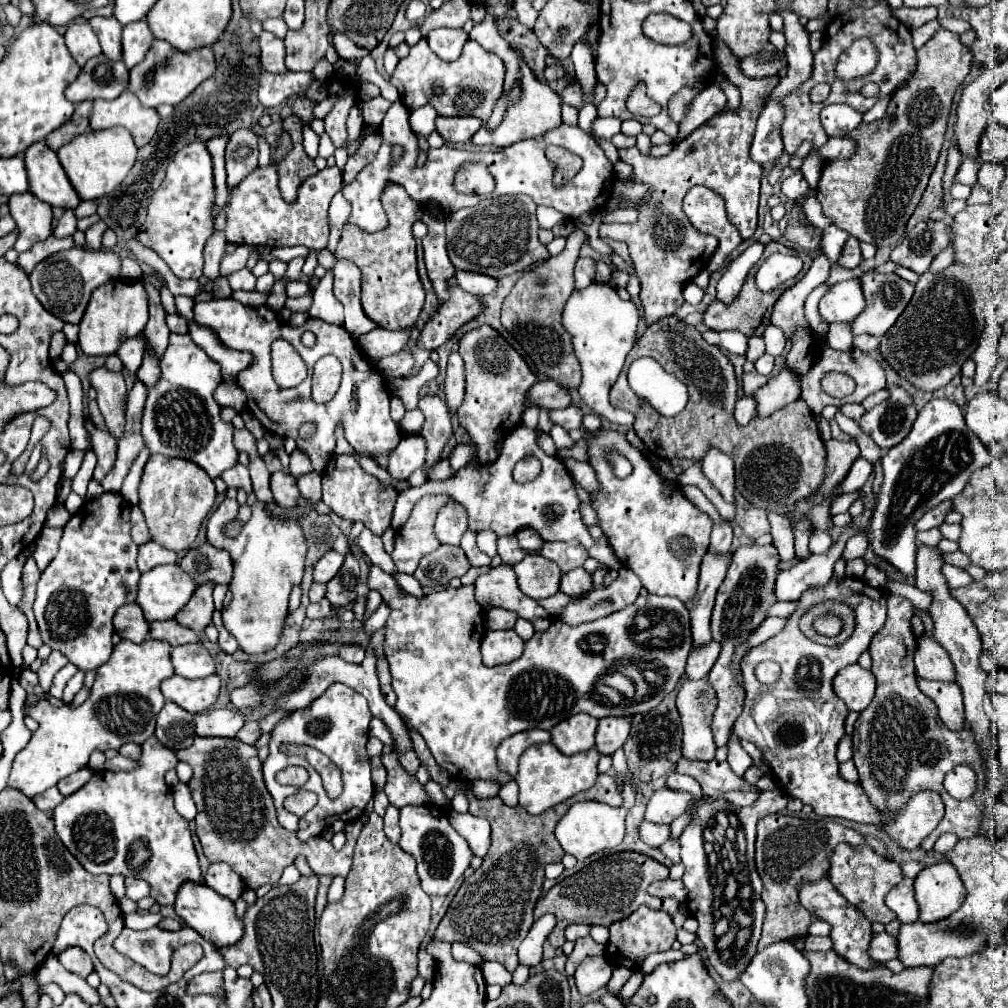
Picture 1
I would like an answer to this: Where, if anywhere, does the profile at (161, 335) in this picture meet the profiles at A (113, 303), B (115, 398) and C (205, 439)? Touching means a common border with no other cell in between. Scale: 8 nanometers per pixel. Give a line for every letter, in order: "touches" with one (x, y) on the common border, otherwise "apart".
A: touches (147, 304)
B: apart
C: touches (167, 345)

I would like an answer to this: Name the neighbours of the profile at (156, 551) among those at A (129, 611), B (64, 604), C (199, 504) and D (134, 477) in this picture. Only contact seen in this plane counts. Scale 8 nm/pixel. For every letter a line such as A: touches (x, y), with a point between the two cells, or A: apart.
A: apart
B: touches (136, 561)
C: touches (164, 547)
D: apart

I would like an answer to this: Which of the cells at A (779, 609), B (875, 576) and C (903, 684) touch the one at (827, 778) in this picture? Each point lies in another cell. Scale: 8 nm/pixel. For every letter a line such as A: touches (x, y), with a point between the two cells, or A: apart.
A: touches (795, 609)
B: touches (873, 586)
C: touches (906, 804)

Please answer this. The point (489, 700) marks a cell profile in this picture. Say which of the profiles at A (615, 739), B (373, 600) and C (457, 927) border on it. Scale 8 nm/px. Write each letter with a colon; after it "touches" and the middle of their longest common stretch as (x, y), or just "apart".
A: touches (609, 716)
B: touches (378, 593)
C: touches (436, 760)

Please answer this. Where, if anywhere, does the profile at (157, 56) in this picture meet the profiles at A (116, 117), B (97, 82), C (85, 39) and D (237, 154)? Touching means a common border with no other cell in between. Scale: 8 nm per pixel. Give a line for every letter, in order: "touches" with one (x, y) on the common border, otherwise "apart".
A: touches (139, 99)
B: touches (127, 79)
C: apart
D: apart

